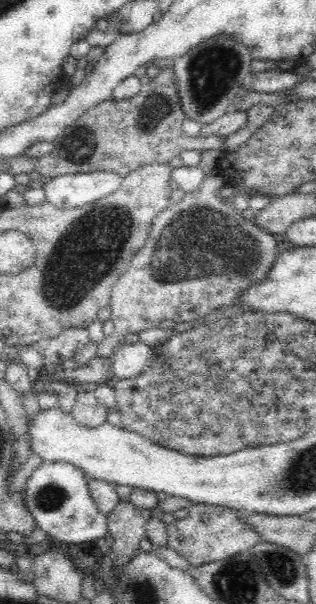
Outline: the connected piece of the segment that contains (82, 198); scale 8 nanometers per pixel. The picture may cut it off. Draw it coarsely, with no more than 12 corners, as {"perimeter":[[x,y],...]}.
{"perimeter":[[115,172],[64,174],[45,184],[46,201],[77,208],[113,194]]}

